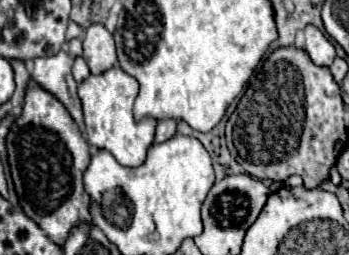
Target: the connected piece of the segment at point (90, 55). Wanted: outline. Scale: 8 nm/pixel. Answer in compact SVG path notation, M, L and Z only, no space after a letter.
M101 23L87 27L83 39L83 59L95 75L111 69L117 63L113 35Z

